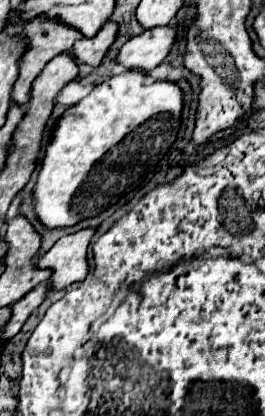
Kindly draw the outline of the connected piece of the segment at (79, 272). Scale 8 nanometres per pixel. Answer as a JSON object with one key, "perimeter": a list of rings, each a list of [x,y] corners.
{"perimeter":[[[85,228],[63,236],[45,256],[39,258],[37,268],[49,268],[53,272],[49,278],[51,292],[65,290],[67,286],[81,282],[87,276],[87,246],[93,234],[93,228]]]}

